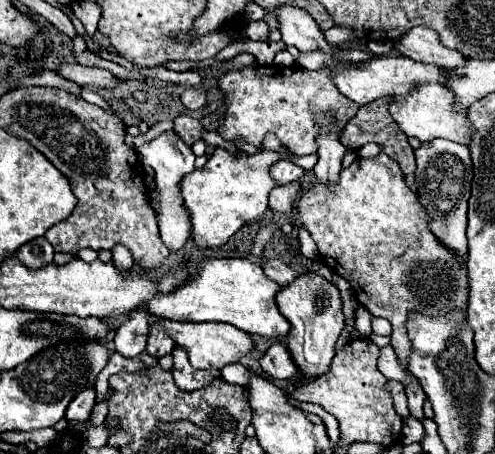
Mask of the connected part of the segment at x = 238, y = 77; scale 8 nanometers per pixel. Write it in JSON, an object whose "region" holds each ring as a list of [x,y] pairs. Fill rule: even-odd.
{"region":[[[254,65],[242,71],[228,71],[220,77],[220,89],[224,93],[224,121],[220,121],[218,133],[232,141],[236,135],[246,143],[260,147],[266,133],[274,133],[294,155],[310,155],[318,151],[316,137],[320,127],[314,119],[316,113],[332,113],[336,117],[336,129],[344,129],[346,123],[356,115],[358,107],[348,97],[340,95],[334,81],[332,69],[308,71],[298,65]]]}

